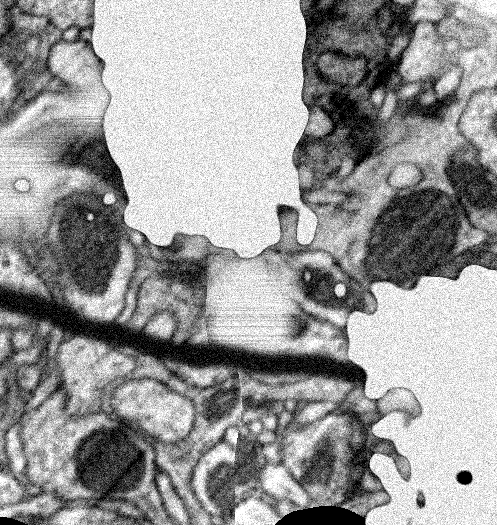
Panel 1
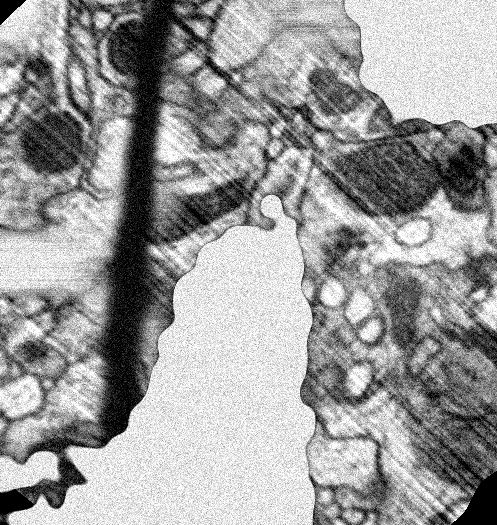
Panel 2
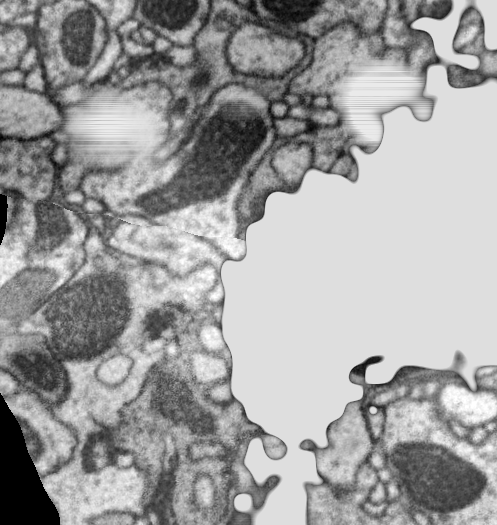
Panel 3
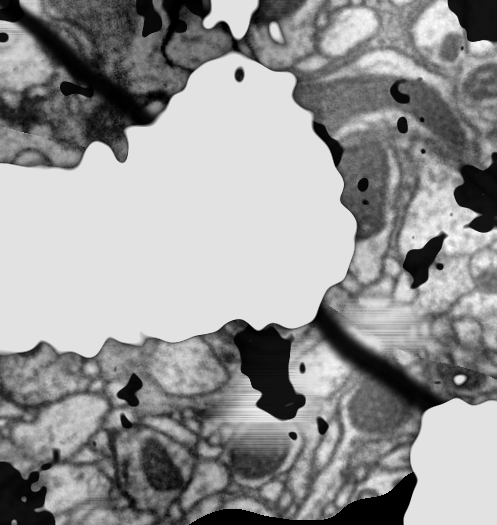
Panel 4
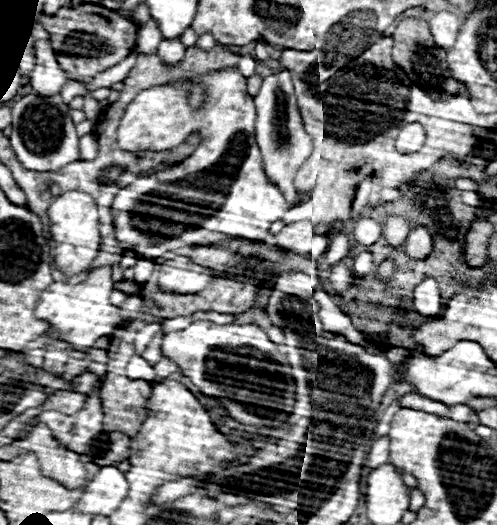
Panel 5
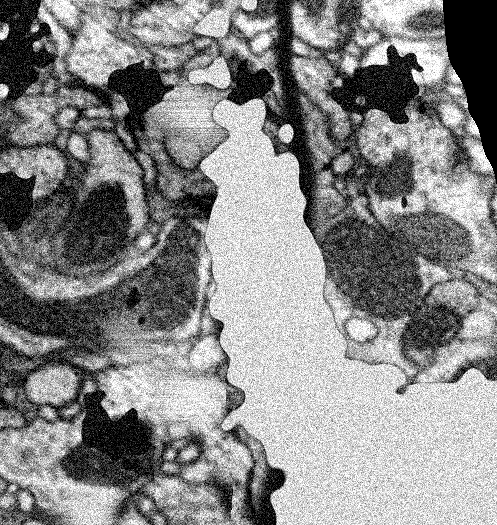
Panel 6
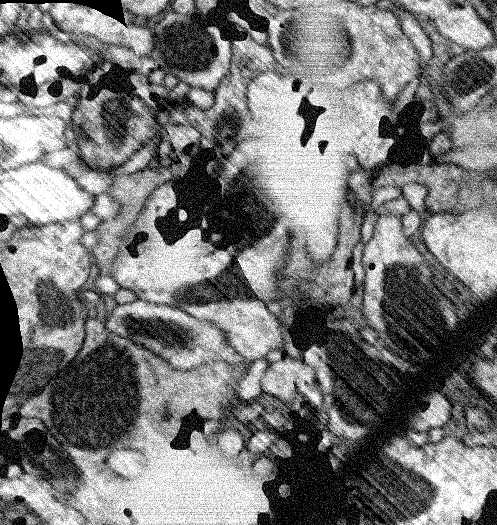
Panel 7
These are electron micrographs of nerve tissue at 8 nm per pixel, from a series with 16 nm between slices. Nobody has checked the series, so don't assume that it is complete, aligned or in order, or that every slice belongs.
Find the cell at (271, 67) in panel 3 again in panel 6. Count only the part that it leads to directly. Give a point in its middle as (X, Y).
(189, 12)

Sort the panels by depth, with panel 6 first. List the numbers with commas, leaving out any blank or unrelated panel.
6, 1, 7, 5, 4, 2, 3

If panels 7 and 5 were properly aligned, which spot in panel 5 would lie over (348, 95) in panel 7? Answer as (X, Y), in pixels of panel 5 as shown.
(55, 288)

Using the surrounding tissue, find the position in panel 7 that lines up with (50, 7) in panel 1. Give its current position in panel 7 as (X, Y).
(464, 457)

